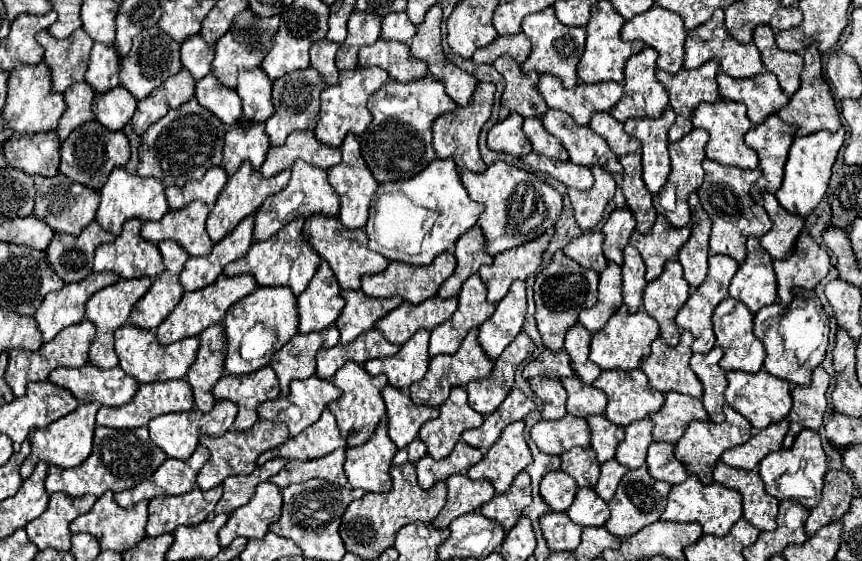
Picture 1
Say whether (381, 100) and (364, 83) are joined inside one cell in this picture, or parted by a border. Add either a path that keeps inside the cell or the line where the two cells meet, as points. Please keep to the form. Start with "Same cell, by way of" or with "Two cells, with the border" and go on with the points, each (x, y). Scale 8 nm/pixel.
Two cells, with the border (358, 137), (368, 130), (373, 119), (372, 112), (367, 106), (369, 98), (389, 78)

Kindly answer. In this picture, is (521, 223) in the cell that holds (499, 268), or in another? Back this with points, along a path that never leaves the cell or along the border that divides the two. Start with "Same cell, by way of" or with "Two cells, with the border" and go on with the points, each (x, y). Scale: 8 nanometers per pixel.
Two cells, with the border (493, 258), (498, 253), (506, 252), (508, 249), (513, 249), (536, 240), (536, 237), (543, 236), (544, 233), (548, 232), (548, 229), (554, 227)

